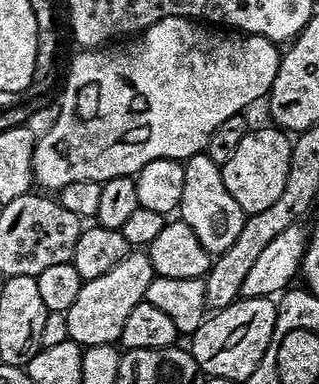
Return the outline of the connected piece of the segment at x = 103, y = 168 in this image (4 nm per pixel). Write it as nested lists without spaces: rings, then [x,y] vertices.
[[[165,18],[156,24],[152,24],[137,36],[123,41],[121,44],[111,45],[109,48],[82,48],[77,51],[74,63],[66,74],[66,91],[62,94],[62,111],[58,119],[46,130],[46,135],[39,137],[34,143],[34,180],[43,191],[57,192],[68,184],[76,184],[76,180],[92,180],[93,182],[107,182],[113,178],[128,178],[137,175],[152,160],[161,158],[177,158],[185,160],[193,154],[201,154],[205,151],[212,132],[228,116],[236,116],[243,113],[253,102],[258,102],[269,95],[272,84],[276,80],[280,50],[275,42],[268,40],[259,34],[243,34],[241,32],[226,32],[215,28],[210,24],[203,24],[193,18]]]

